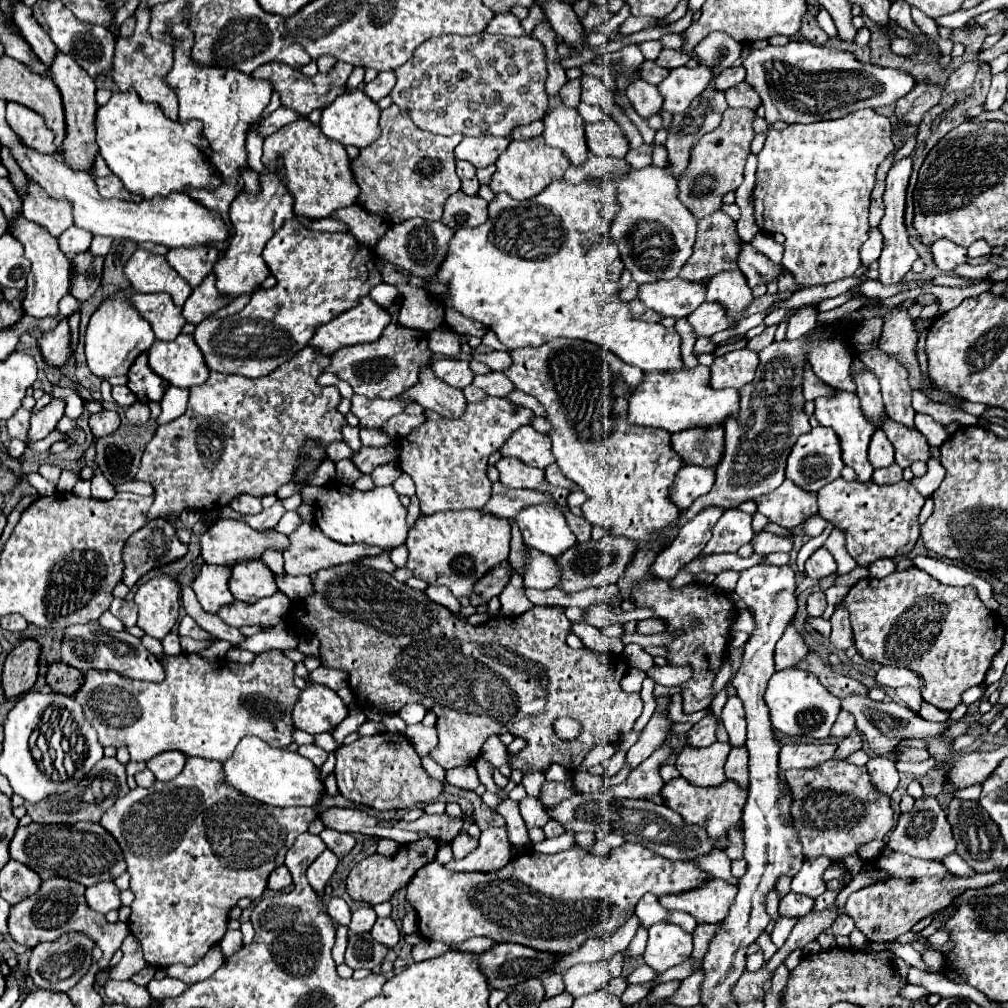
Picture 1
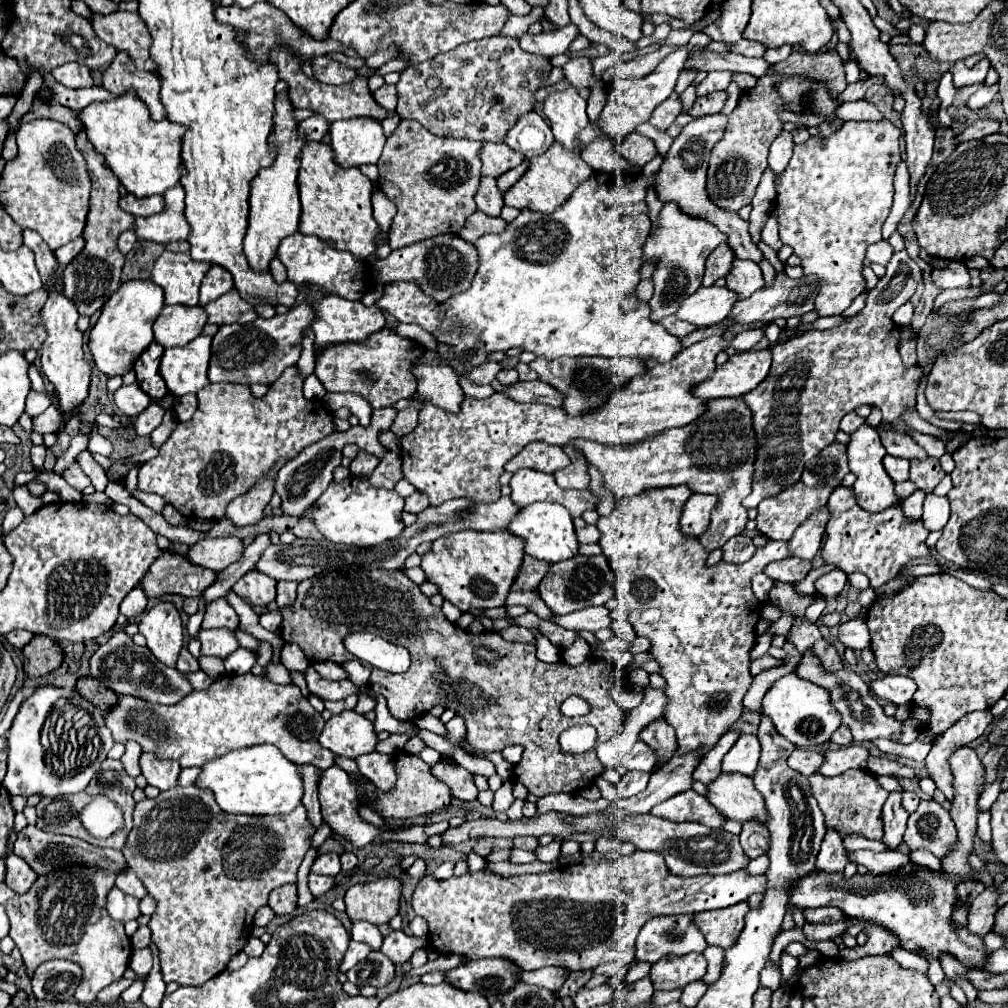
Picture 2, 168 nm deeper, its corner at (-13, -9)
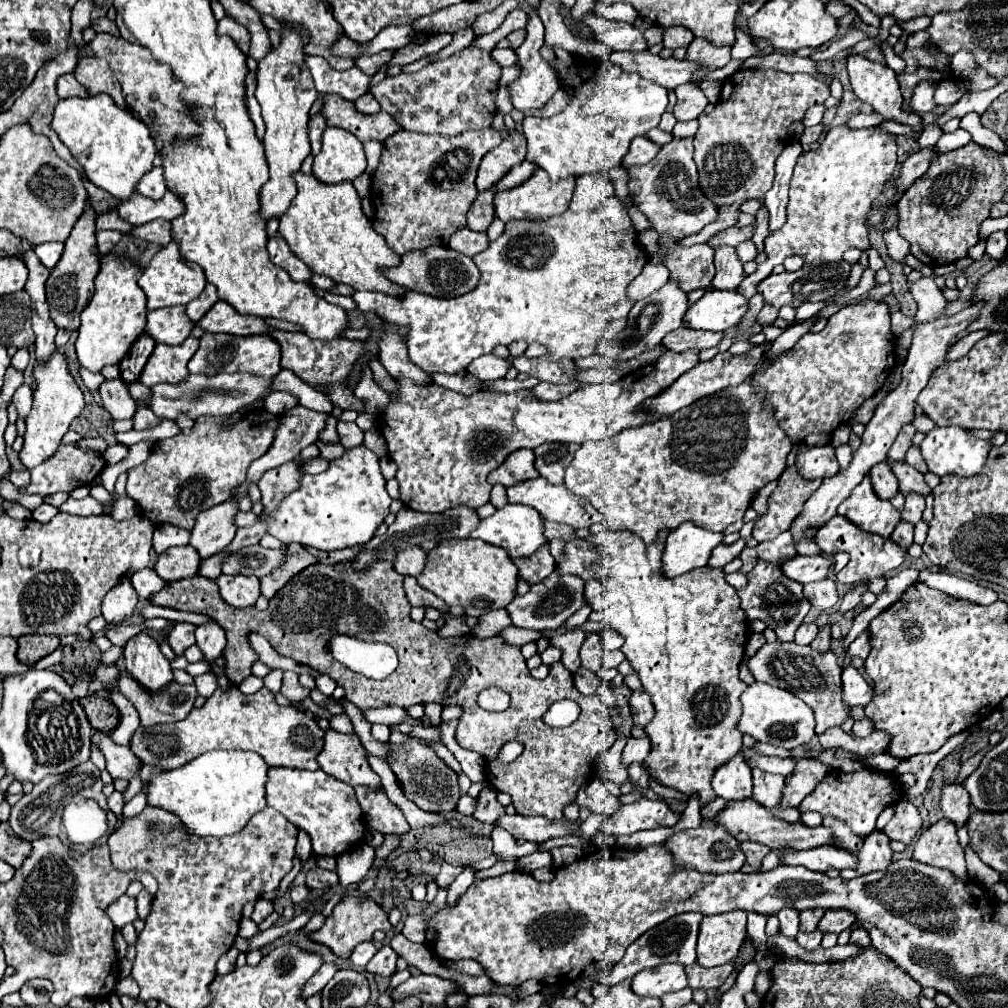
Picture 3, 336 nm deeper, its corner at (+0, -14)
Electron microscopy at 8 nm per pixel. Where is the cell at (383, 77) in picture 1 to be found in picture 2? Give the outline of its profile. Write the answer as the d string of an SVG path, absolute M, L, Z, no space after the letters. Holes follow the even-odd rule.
M384 84L382 88L378 88L376 92L372 92L372 96L374 96L374 100L382 106L382 108L386 108L388 112L394 112L394 108L396 108L396 88L394 86L390 86L390 84Z

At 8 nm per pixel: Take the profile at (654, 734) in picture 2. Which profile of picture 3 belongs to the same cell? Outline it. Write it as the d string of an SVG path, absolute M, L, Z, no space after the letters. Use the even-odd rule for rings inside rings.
M635 691L629 699L629 705L631 705L631 715L633 715L633 723L637 727L645 727L647 723L651 723L653 719L653 705L647 697L645 691Z

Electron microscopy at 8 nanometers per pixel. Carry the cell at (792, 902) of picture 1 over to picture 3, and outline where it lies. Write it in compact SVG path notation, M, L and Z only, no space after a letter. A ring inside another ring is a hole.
M829 909L821 917L817 929L823 931L823 933L841 933L847 927L851 927L853 921L855 921L855 917L849 911L833 911L833 909Z

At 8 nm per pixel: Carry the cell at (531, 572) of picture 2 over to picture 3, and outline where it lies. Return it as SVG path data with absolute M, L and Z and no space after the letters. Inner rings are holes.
M543 545L535 555L523 557L523 559L513 559L513 563L519 569L519 579L527 581L529 585L541 583L547 575L555 571L555 561L549 553L549 547Z

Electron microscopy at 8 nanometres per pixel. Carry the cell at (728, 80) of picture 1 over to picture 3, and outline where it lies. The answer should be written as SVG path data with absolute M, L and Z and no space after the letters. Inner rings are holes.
M685 83L683 87L675 87L675 95L677 95L677 105L673 109L673 115L677 121L697 119L709 105L705 93L695 83Z

